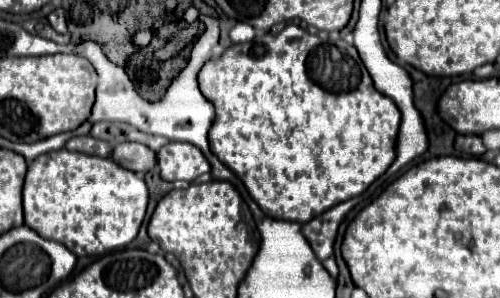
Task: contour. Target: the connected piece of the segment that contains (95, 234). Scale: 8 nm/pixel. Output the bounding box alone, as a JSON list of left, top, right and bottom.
[23,152,149,256]

